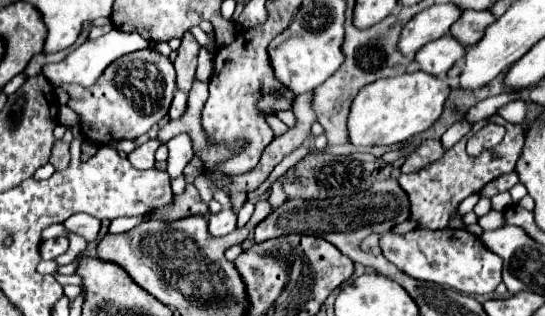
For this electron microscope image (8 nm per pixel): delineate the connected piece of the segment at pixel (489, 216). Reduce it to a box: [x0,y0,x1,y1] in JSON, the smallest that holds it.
[478,211,504,231]

